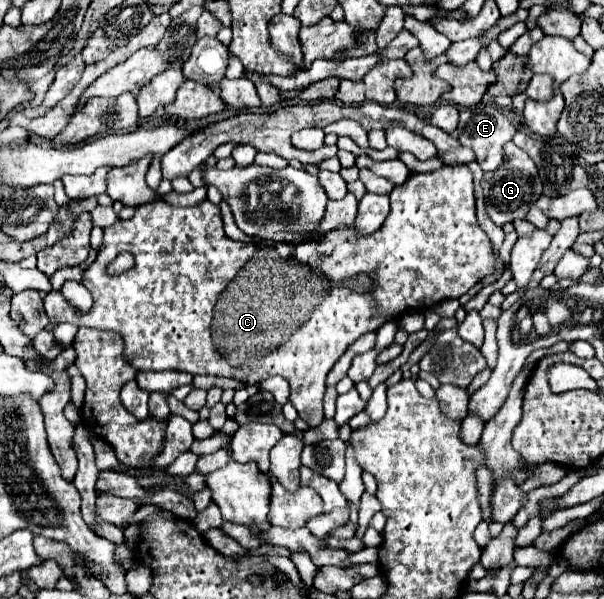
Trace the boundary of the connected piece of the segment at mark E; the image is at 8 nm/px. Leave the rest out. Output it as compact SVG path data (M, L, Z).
M492 103L460 109L458 141L474 151L482 171L494 171L502 163L502 145L512 141L514 133L514 125Z

